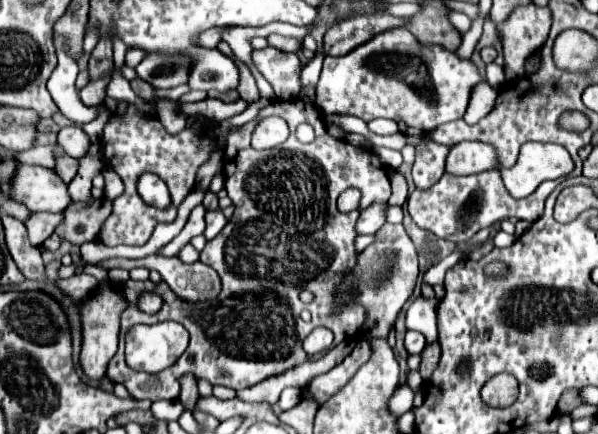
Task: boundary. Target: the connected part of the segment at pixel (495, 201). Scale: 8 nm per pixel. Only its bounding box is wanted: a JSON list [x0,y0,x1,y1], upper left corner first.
[408,170,565,244]

